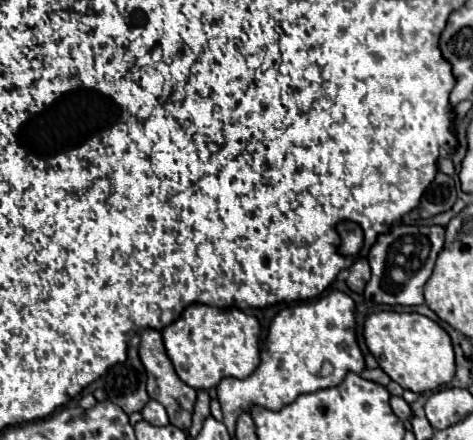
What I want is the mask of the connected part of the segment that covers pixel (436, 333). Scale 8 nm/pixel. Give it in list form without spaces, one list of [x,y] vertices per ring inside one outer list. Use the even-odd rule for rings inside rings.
[[[375,312],[365,320],[363,338],[379,368],[401,388],[415,394],[431,392],[441,384],[447,384],[455,374],[455,352],[449,334],[437,322],[421,314]]]

